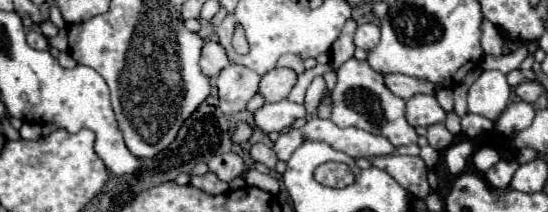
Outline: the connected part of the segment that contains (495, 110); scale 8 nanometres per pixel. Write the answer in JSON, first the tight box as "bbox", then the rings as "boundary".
{"bbox":[469,71,511,123],"boundary":[[[483,71],[469,89],[469,113],[483,115],[491,123],[497,123],[509,103],[509,95],[511,87],[501,71]]]}

